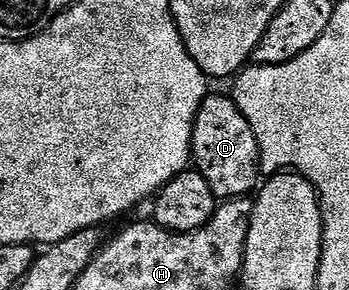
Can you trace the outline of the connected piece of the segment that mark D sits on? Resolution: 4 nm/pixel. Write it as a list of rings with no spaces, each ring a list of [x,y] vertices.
[[[208,94],[195,116],[195,133],[191,136],[193,167],[209,181],[217,197],[247,195],[261,183],[258,139],[251,122],[239,111],[230,94]]]

